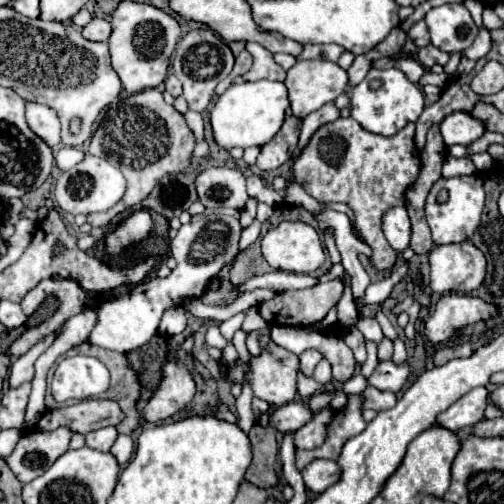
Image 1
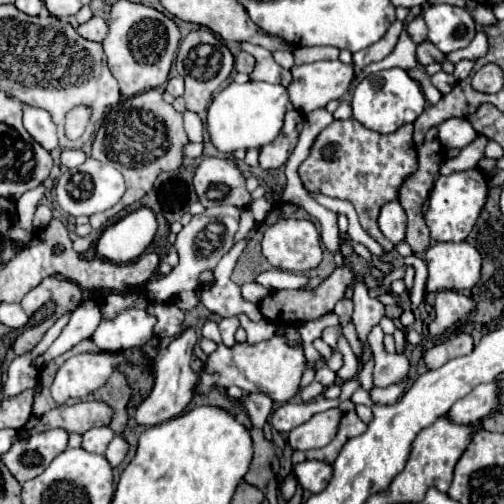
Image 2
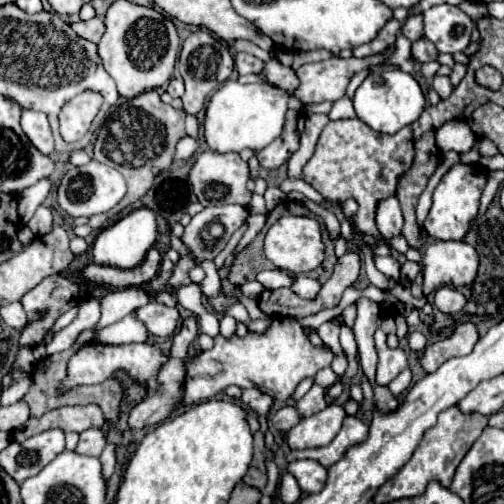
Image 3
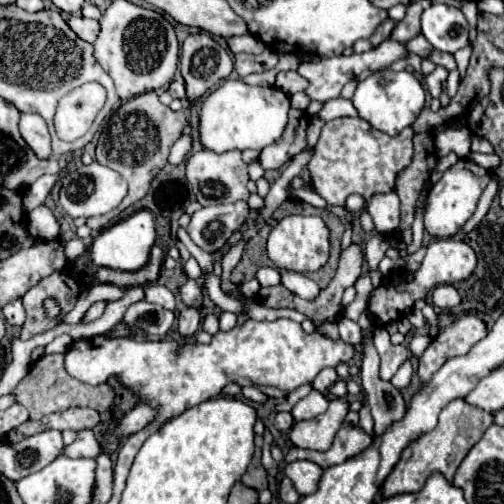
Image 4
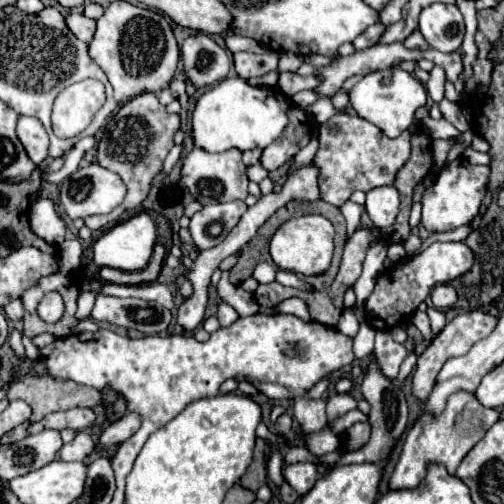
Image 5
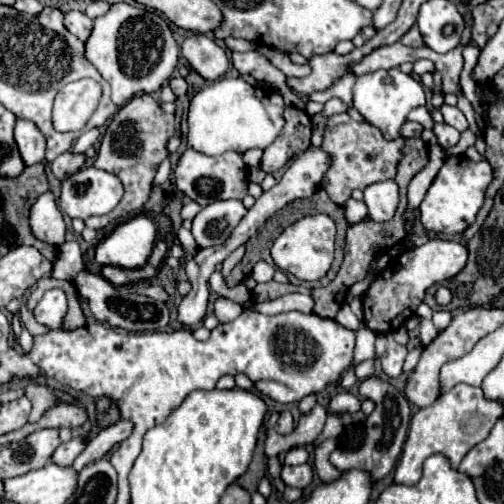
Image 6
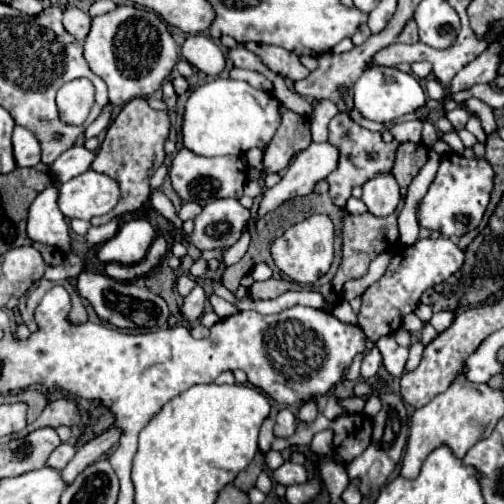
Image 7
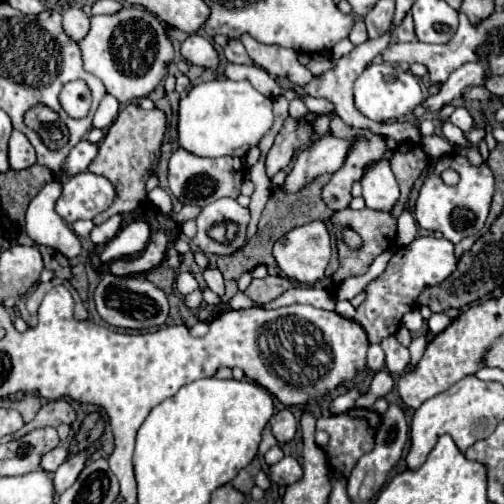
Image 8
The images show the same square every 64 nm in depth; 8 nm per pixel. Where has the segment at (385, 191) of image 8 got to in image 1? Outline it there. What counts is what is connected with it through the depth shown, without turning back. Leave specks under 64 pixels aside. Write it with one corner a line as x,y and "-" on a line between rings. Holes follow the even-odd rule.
394,206
388,208
384,218
382,218
382,230
386,240
390,242
390,246
396,252
402,252
404,248
408,248
410,242
410,220
408,220
408,212
404,206

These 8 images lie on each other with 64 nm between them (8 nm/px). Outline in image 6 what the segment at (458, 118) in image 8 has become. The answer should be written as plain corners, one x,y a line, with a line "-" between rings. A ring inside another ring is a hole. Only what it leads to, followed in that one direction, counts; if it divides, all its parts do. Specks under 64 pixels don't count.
442,104
440,112
442,112
442,116
444,116
444,122
446,122
446,124
450,124
450,126
454,126
456,130
464,132
466,118
464,118
464,114
462,114
458,108
452,108
452,106
446,106
446,104

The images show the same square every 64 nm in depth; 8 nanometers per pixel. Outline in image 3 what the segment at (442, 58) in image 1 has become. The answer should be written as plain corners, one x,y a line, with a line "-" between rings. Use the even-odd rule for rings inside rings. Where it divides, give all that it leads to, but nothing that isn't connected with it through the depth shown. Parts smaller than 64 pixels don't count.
418,38
416,42
412,42
412,56
418,62
430,62
430,60
434,60
438,56
438,50
430,40

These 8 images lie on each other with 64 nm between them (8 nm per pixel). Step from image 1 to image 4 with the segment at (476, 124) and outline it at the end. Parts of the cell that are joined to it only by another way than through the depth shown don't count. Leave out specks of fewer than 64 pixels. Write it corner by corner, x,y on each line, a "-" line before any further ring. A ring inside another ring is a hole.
450,124
446,132
440,132
434,136
434,146
438,158
444,158
448,152
456,152
460,158
470,154
470,130
468,128
458,128

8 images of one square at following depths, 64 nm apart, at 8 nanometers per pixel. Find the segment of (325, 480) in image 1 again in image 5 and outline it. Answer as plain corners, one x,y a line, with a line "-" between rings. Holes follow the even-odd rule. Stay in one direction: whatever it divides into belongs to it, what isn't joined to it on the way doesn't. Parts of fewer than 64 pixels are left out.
302,462
302,464
292,464
284,468
284,478
286,482
300,494
304,496
314,482
318,480
318,472
316,472
316,464
312,462

